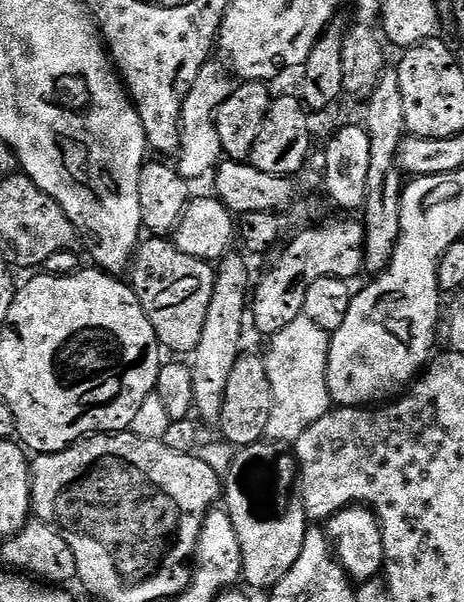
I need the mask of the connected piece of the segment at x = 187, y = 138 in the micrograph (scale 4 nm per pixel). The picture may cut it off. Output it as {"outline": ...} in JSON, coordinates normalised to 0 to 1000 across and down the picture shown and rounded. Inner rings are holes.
{"outline":[[[450,100],[435,110],[425,133],[416,133],[416,146],[407,146],[407,159],[399,159],[399,173],[390,186],[390,233],[381,251],[381,264],[386,262],[381,281],[392,296],[405,299],[453,294],[470,281],[483,261],[474,226],[466,216],[463,189],[498,158],[502,133],[496,118],[466,103]]]}

